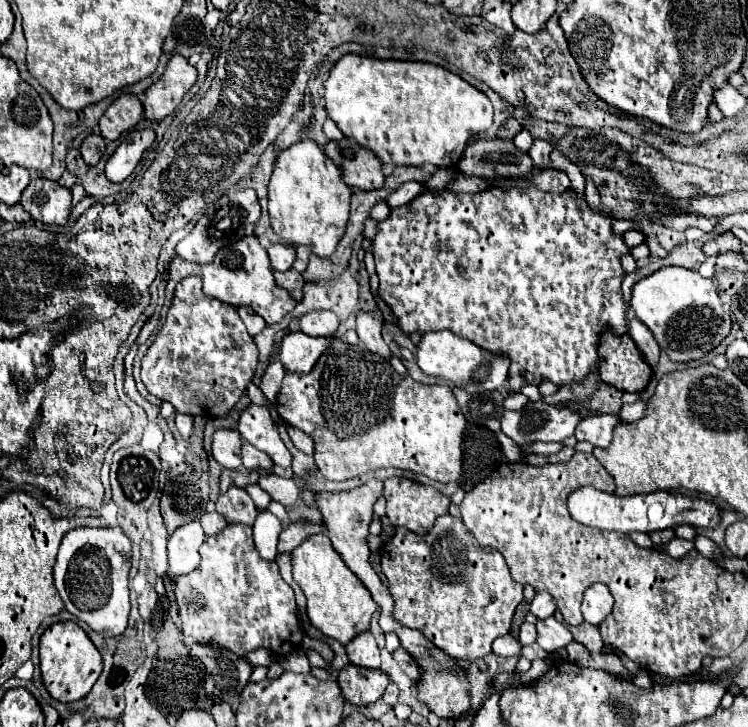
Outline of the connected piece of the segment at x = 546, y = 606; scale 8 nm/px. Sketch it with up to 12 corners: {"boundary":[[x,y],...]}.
{"boundary":[[538,592],[530,602],[536,618],[554,616],[556,600]]}

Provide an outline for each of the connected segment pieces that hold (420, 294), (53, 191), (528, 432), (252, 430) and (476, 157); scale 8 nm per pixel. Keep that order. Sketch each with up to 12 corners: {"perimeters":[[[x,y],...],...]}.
{"perimeters":[[[424,190],[372,240],[404,334],[582,382],[624,334],[614,218]],[[30,180],[20,204],[38,222],[66,224],[72,194]],[[546,402],[506,410],[502,432],[516,446],[564,442],[580,416]],[[250,404],[240,436],[288,468],[292,456],[266,406]],[[512,140],[472,142],[458,168],[468,176],[528,174]]]}

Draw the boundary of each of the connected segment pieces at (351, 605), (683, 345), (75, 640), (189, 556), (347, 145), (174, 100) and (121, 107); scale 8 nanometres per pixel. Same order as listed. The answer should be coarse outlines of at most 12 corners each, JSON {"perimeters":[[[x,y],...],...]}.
{"perimeters":[[[314,534],[292,552],[314,628],[344,646],[378,610]],[[670,266],[630,308],[674,362],[702,358],[732,328],[714,280]],[[74,622],[40,638],[40,672],[58,702],[84,698],[102,656]],[[198,522],[180,526],[168,538],[174,576],[198,566],[206,534]],[[352,138],[328,142],[324,152],[342,178],[360,190],[384,184],[382,162]],[[174,54],[146,90],[144,116],[170,116],[194,86],[196,68]],[[134,94],[116,98],[100,118],[100,136],[118,140],[142,118]]]}

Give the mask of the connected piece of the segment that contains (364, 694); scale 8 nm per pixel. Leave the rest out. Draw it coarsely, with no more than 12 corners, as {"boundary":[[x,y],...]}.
{"boundary":[[348,664],[338,672],[342,696],[354,706],[376,702],[390,678]]}

